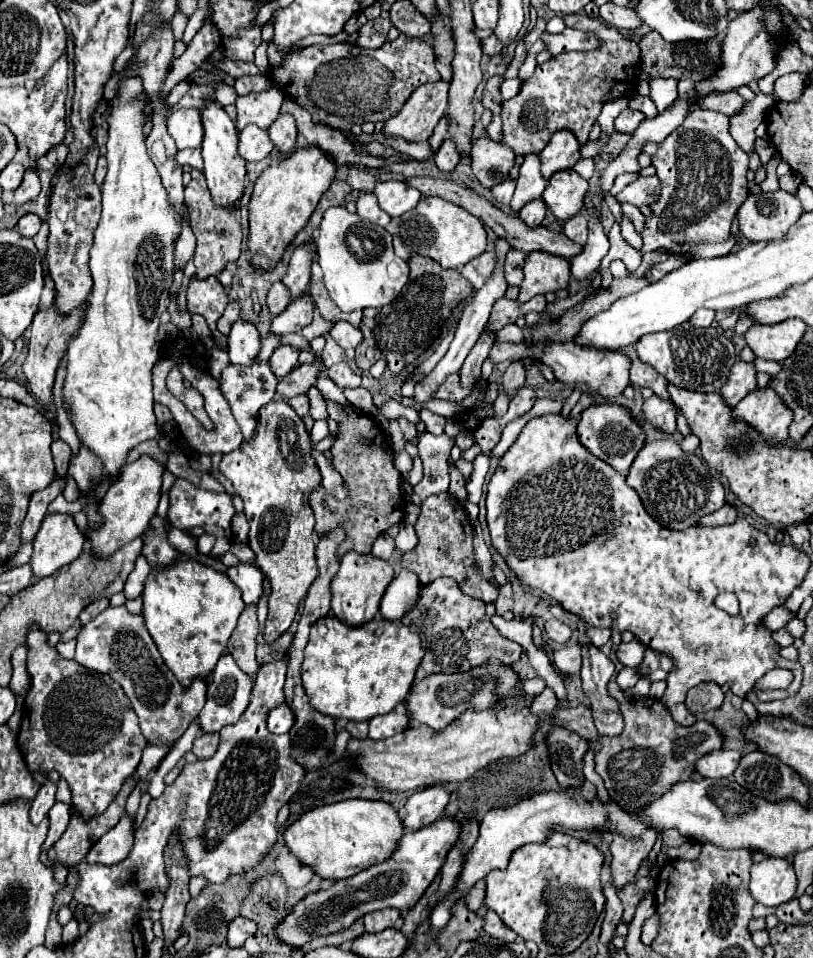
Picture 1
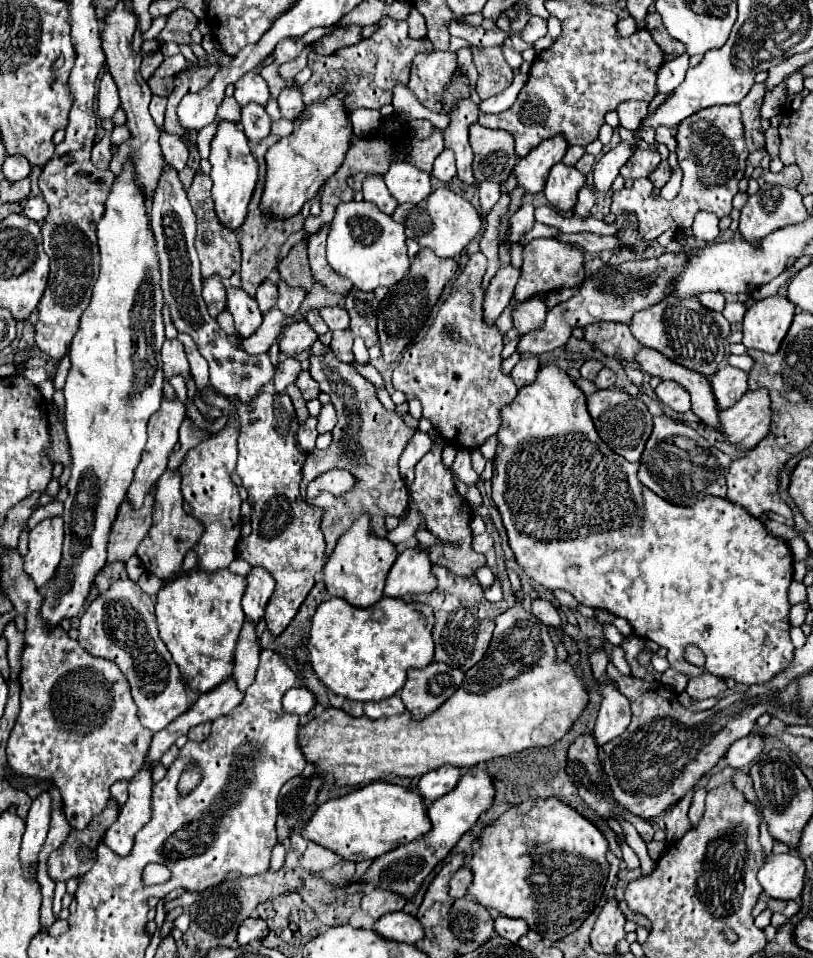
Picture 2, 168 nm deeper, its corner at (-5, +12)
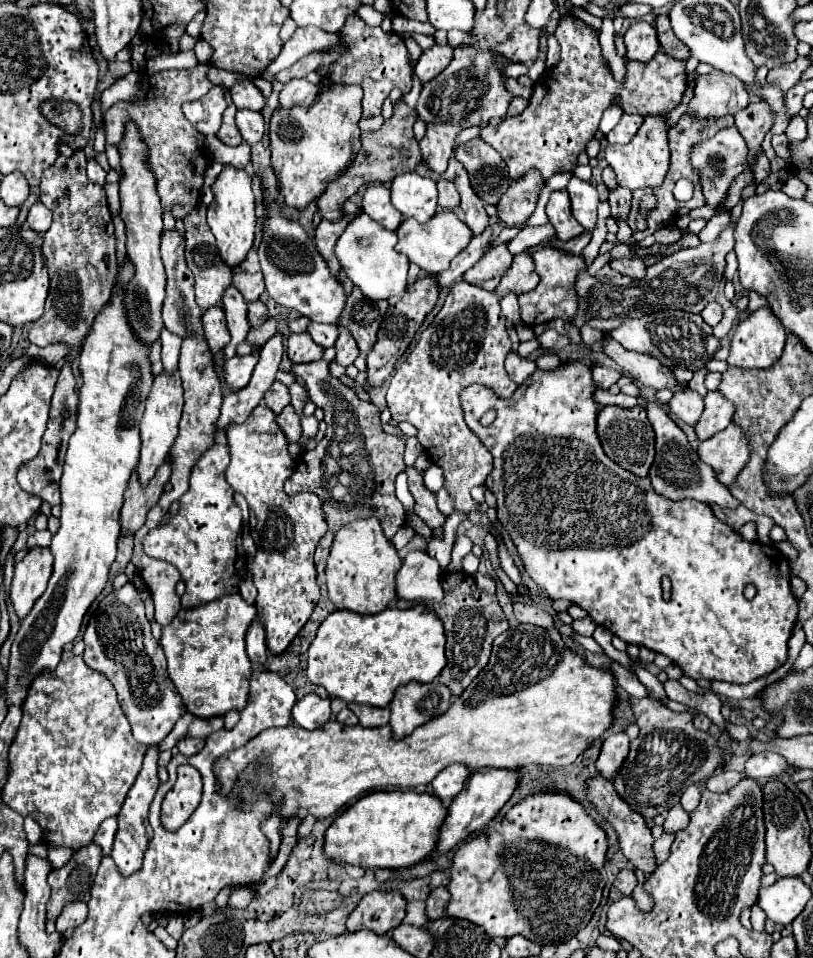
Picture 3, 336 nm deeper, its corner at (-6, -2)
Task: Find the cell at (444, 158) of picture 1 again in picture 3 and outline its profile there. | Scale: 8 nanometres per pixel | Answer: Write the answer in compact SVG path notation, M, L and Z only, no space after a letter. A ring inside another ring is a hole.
M438 180L438 204L444 210L452 210L460 204L460 196L456 192L456 186L450 180Z

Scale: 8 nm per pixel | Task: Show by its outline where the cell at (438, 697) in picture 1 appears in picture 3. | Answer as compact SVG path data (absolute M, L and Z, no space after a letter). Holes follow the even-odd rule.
M410 682L396 690L394 700L390 702L390 726L394 738L404 738L412 734L414 728L424 722L444 714L452 704L452 694L448 686L440 682Z

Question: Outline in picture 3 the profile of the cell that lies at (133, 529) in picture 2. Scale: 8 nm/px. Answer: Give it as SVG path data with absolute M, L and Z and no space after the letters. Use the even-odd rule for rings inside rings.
M166 462L162 468L158 468L156 476L152 478L152 482L142 488L136 472L130 478L128 490L126 490L126 498L124 498L124 506L122 506L122 514L120 514L120 524L122 524L122 534L136 534L142 528L142 522L146 522L146 514L152 506L158 504L158 498L164 492L164 484L170 478L170 464Z

